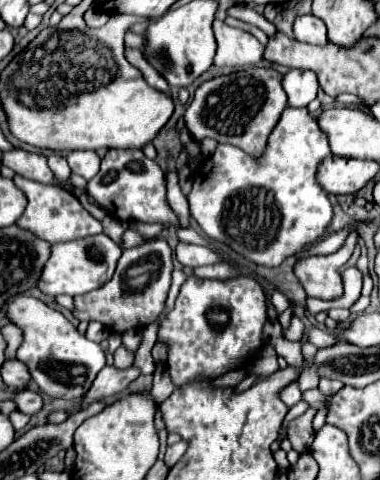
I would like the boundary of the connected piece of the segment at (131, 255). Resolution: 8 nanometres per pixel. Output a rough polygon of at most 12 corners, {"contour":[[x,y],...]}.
{"contour":[[164,239],[124,249],[110,283],[74,297],[114,333],[158,321],[172,281]]}

